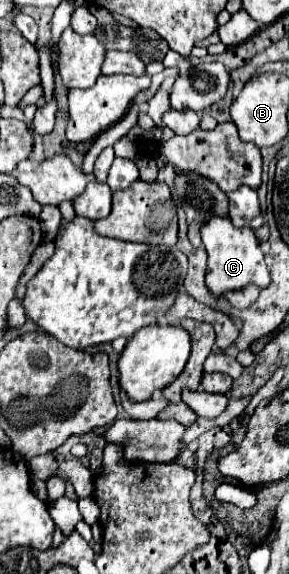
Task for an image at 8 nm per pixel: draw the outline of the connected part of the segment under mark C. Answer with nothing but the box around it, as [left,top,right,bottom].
[201,216,271,298]

